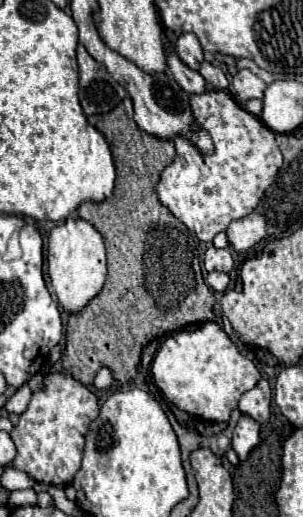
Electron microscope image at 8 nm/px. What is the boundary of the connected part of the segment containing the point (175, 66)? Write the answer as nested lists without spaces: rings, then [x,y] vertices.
[[[176,54],[168,56],[168,70],[174,74],[176,82],[188,94],[202,94],[202,92],[206,92],[206,80],[196,70],[190,70]]]

